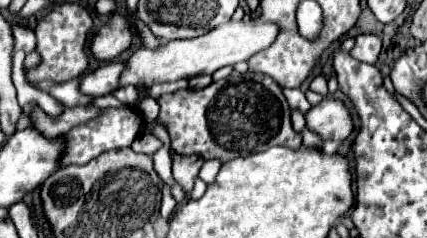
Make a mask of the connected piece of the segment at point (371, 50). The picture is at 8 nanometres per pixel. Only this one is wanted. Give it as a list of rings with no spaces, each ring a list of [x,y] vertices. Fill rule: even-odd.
[[[359,33],[355,35],[355,47],[349,51],[349,55],[363,63],[375,63],[381,53],[381,39],[373,33]]]

